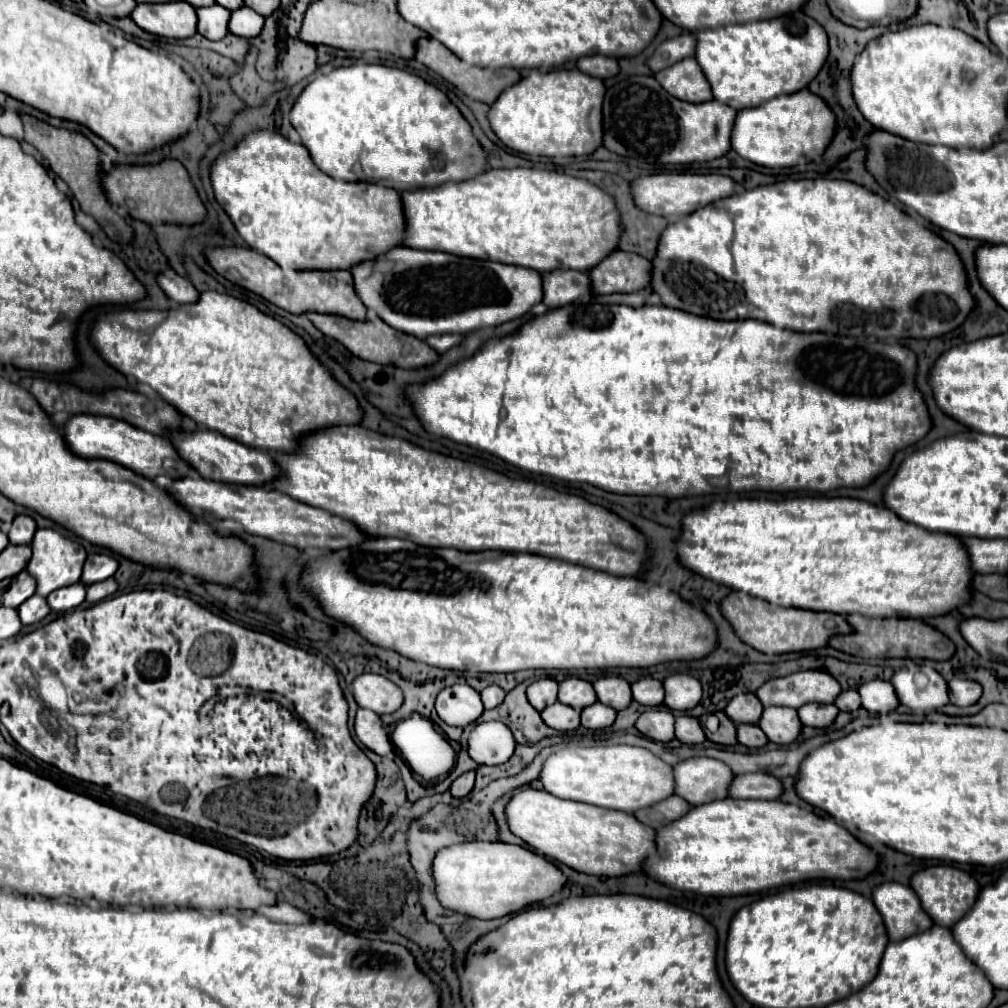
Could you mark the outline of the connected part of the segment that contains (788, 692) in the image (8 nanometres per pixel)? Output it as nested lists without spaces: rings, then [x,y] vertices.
[[[805,670],[789,674],[785,678],[773,678],[765,682],[755,694],[765,708],[769,706],[801,708],[811,702],[833,704],[841,694],[841,686],[827,672]]]

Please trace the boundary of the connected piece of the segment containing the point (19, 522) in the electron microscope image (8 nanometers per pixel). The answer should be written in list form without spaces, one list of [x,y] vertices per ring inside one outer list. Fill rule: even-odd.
[[[21,514],[21,516],[17,516],[17,518],[13,520],[13,526],[11,526],[11,530],[9,530],[9,540],[11,540],[13,544],[31,544],[35,530],[37,530],[35,520],[33,520],[31,516]]]

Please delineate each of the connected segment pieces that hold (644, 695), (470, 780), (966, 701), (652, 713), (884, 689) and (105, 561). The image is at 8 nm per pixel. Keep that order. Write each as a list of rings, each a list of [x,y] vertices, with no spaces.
[[[641,678],[639,682],[635,682],[631,686],[633,690],[633,698],[643,704],[643,706],[661,706],[663,704],[663,698],[665,698],[665,690],[663,690],[663,684],[659,680],[653,680],[653,678]]]
[[[465,772],[463,776],[459,776],[453,784],[451,784],[451,796],[453,798],[465,798],[475,786],[475,772]]]
[[[951,680],[949,682],[949,700],[955,706],[971,706],[981,698],[983,690],[977,682],[973,680]]]
[[[649,710],[641,714],[635,728],[657,742],[671,742],[675,738],[675,716],[667,710]]]
[[[883,680],[865,682],[859,688],[859,694],[861,694],[863,708],[867,708],[869,712],[877,712],[877,714],[893,712],[899,706],[899,698],[891,682],[883,682]]]
[[[89,554],[83,566],[83,574],[81,574],[81,582],[85,586],[93,584],[93,582],[101,582],[111,578],[117,572],[117,560],[113,556],[107,554]]]

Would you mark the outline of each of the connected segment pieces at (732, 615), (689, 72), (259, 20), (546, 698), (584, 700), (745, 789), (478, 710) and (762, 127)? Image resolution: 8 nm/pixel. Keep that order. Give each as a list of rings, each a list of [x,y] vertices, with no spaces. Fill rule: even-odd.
[[[731,592],[723,602],[721,610],[727,620],[733,624],[735,632],[743,642],[765,654],[785,654],[785,652],[803,652],[817,650],[827,646],[829,638],[835,634],[851,634],[853,628],[841,614],[833,612],[813,612],[801,608],[785,608],[771,604],[763,598],[755,598],[743,592]]]
[[[685,58],[681,62],[657,72],[655,78],[657,78],[657,82],[661,82],[661,86],[665,86],[665,90],[669,90],[669,94],[673,94],[675,98],[681,98],[685,102],[701,104],[701,102],[713,100],[711,86],[695,58]]]
[[[247,6],[237,8],[231,12],[231,22],[229,22],[229,30],[231,34],[239,36],[239,38],[255,38],[261,34],[265,18],[259,16],[255,10],[249,10]]]
[[[541,678],[533,682],[527,690],[527,698],[537,710],[545,710],[547,706],[557,702],[557,682],[551,678]]]
[[[567,678],[559,686],[559,702],[575,710],[583,710],[585,706],[593,706],[593,702],[597,702],[597,694],[589,682],[581,678]]]
[[[741,774],[731,784],[731,798],[777,800],[783,794],[783,784],[771,774]]]
[[[455,684],[437,696],[437,714],[449,726],[465,728],[483,714],[483,702],[471,686]]]
[[[801,90],[791,96],[777,96],[761,106],[741,110],[733,126],[731,144],[739,156],[759,166],[791,168],[823,156],[835,136],[835,130],[837,120],[825,100],[809,90]]]

